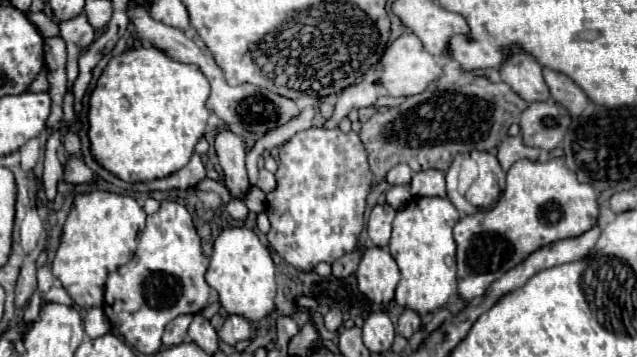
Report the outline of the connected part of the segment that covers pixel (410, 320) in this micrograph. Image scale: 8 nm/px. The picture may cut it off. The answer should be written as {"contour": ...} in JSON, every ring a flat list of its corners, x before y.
{"contour":[[404,310,404,312,400,314,400,320,398,320,398,330,400,330,400,334,402,334,404,338,410,338,412,332,418,330,418,328,420,328,420,316,418,316,418,312,414,312,414,310]]}

